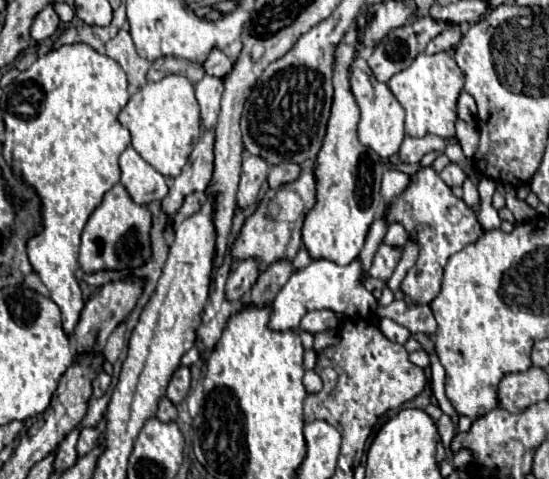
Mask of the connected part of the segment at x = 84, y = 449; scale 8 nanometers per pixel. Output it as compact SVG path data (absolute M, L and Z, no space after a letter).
M84 427L84 429L80 431L80 439L78 439L78 445L76 445L78 455L90 453L90 451L98 445L98 439L100 439L100 431L98 431L98 429L94 429L94 427Z

